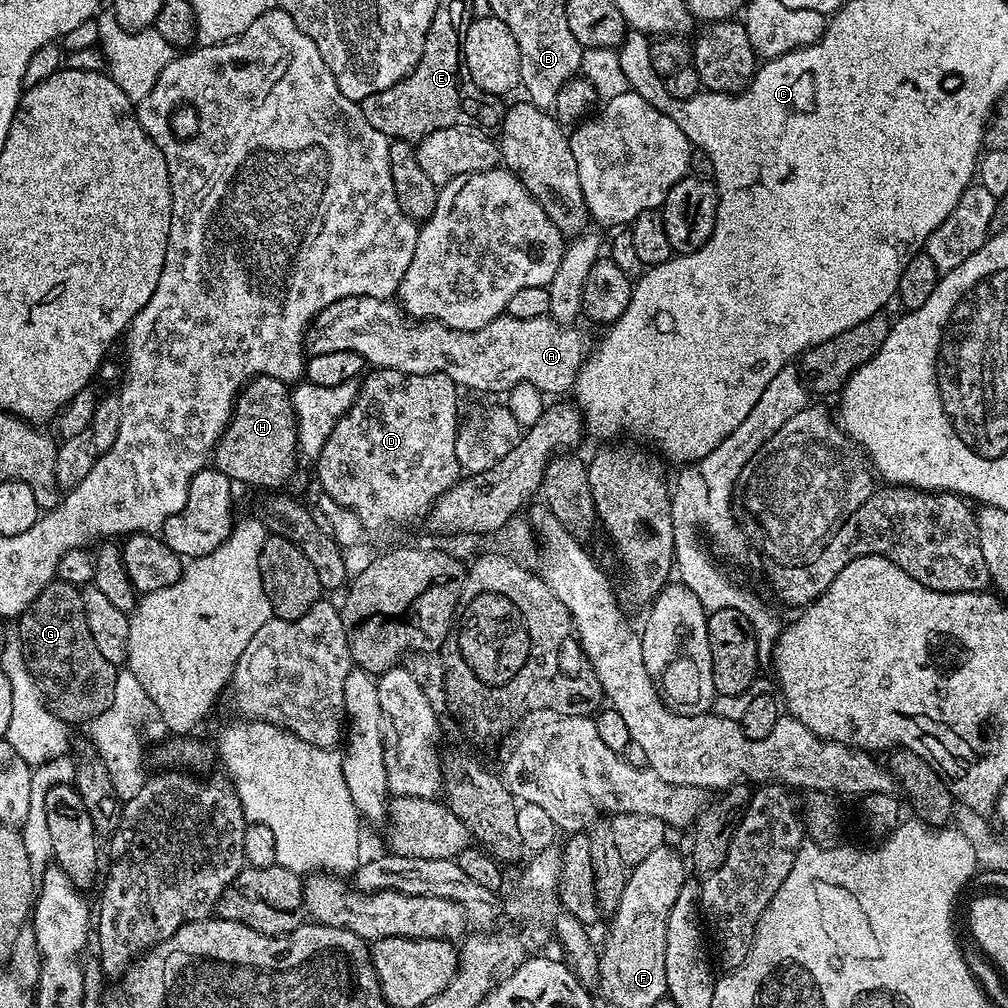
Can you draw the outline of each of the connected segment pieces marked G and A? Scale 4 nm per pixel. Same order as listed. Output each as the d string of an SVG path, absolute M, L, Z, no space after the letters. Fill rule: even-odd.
M59 578L47 584L26 606L26 610L18 617L20 633L18 639L24 648L24 661L36 683L36 689L41 702L61 722L69 726L75 724L87 725L89 721L98 718L114 700L115 678L117 665L112 664L98 650L94 638L90 635L90 625L86 622L86 609L82 606L82 591L77 585Z
M366 295L351 296L350 298L342 298L338 302L330 302L330 306L326 306L320 313L312 319L308 325L306 333L306 348L312 356L318 354L334 354L338 350L350 350L354 354L358 354L369 365L376 368L393 368L394 370L402 370L406 374L434 374L441 372L449 376L454 383L461 389L473 388L476 392L501 392L507 393L509 389L518 386L519 383L529 383L537 388L543 394L549 392L564 392L573 387L576 382L576 376L580 373L580 367L583 366L586 359L586 347L584 348L584 336L579 332L579 327L565 326L557 324L551 316L543 316L542 318L514 318L507 314L501 314L498 318L494 318L490 322L486 322L486 326L482 326L478 330L470 330L463 332L462 330L454 330L450 326L446 326L442 322L438 322L438 318L430 318L429 320L409 322L405 316L403 309L397 301L393 299L383 300L382 298L367 298Z

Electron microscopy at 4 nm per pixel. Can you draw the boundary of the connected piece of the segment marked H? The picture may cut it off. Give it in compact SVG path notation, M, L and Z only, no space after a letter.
M256 376L236 397L228 429L220 435L214 466L234 482L257 484L264 490L278 490L296 472L296 412L292 409L289 385L273 376Z

